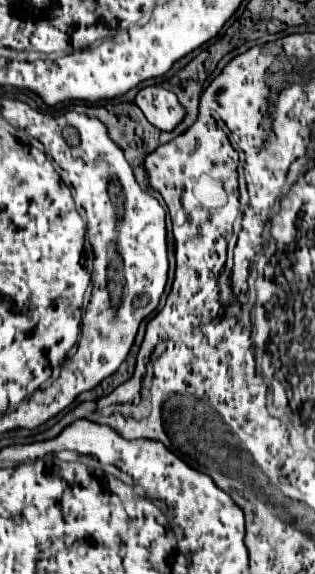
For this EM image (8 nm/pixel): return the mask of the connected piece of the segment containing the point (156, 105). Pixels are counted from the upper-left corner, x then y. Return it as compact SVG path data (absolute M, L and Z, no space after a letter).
M161 86L143 88L135 104L141 108L145 118L161 132L175 130L185 120L185 108L177 100L177 96Z

